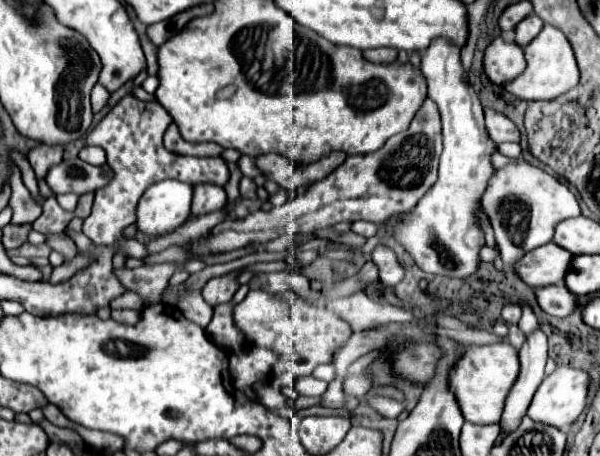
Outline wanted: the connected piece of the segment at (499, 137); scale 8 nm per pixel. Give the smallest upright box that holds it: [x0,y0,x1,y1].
[484,109,520,145]

